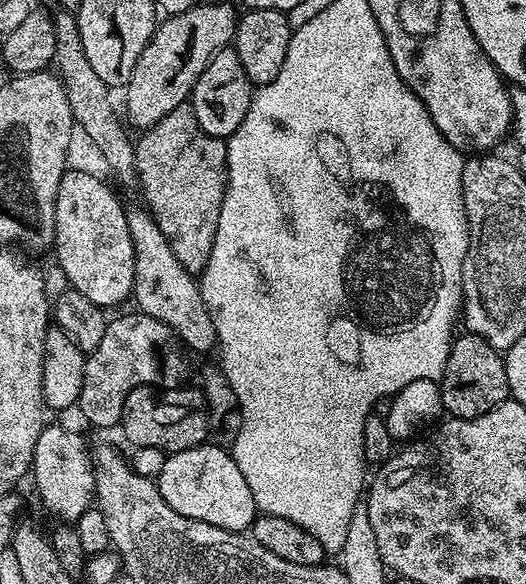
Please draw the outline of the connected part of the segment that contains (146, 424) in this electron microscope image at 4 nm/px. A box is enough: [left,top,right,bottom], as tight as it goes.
[121,386,207,452]

